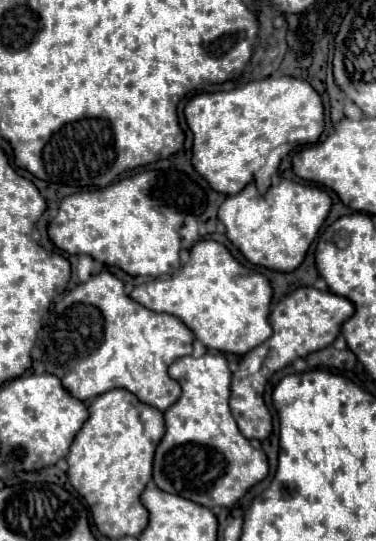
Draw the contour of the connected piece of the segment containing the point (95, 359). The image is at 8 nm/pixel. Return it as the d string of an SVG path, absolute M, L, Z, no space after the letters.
M109 271L93 275L87 283L77 285L59 303L55 303L45 319L45 327L39 333L39 347L43 351L41 361L45 363L47 373L57 375L73 397L89 401L89 397L97 397L105 391L121 387L137 395L139 401L157 407L159 411L171 407L181 395L181 387L175 379L169 377L167 367L175 359L191 355L193 341L193 331L181 319L169 313L155 313L145 309L125 293L123 281Z

